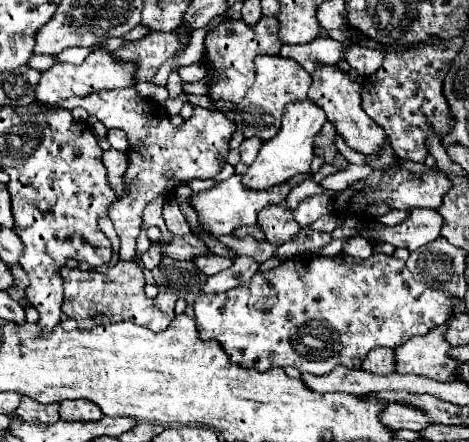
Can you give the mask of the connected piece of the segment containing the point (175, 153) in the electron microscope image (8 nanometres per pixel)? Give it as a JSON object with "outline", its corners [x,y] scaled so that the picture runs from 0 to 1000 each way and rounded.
{"outline":[[[286,195],[256,204],[217,204],[179,222],[128,226],[124,240],[115,235],[107,244],[64,235],[38,242],[34,253],[43,253],[43,262],[55,262],[124,244],[154,249],[166,240],[179,244],[196,267],[217,276],[226,290],[256,290],[273,308],[273,385],[264,394],[264,403],[273,407],[273,439],[239,457],[239,471],[230,471],[230,493],[243,502],[256,538],[256,588],[286,588],[290,534],[303,520],[303,475],[311,471],[311,462],[337,443],[362,439],[375,421],[397,416],[409,403],[456,403],[482,371],[482,353],[490,344],[486,321],[503,294],[503,281],[473,253],[414,244],[414,262],[384,290],[375,290],[367,285],[358,253],[328,222],[299,217]]]}

